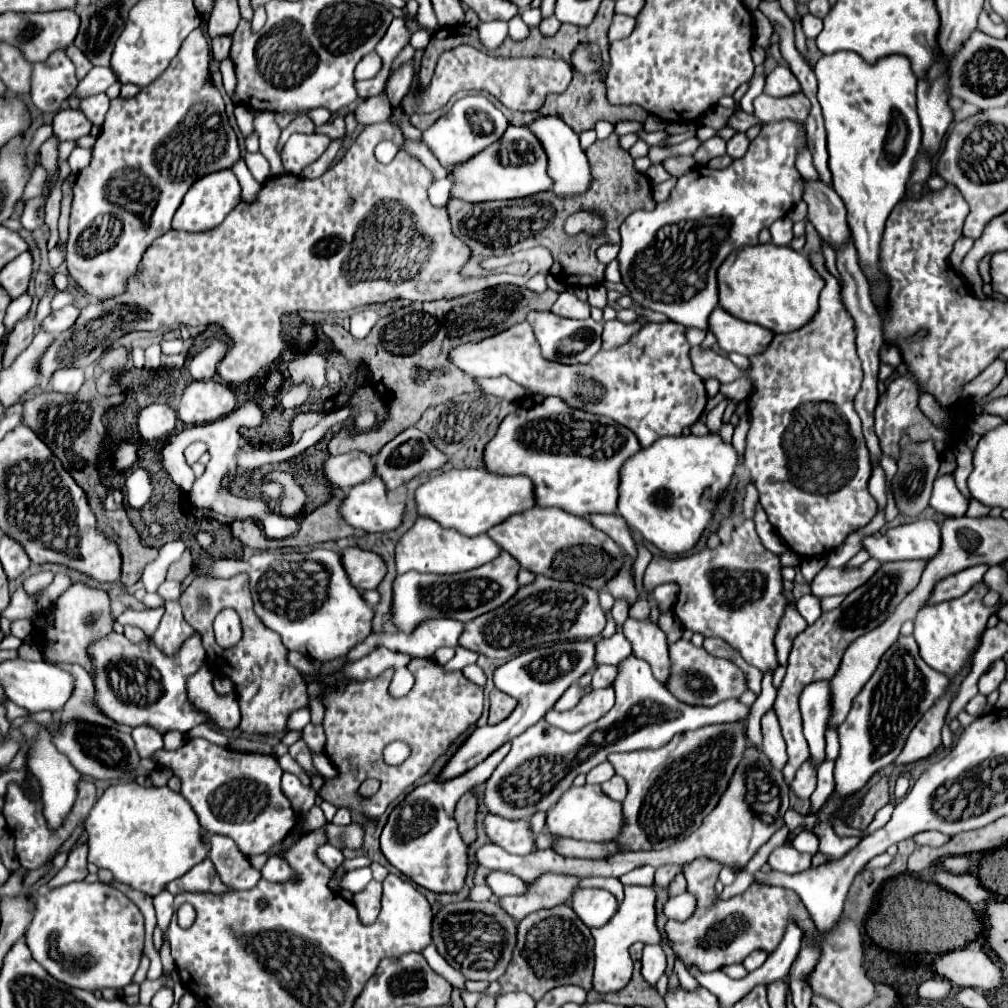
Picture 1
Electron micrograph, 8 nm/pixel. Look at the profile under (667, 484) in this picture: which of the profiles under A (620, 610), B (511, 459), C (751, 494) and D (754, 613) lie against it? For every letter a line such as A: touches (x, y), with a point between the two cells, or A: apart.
A: apart
B: touches (618, 478)
C: apart
D: touches (676, 554)

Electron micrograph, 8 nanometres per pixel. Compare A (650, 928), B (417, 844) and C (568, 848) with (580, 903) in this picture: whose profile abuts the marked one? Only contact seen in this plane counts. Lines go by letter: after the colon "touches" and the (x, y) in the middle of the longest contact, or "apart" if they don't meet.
A: touches (607, 921)
B: apart
C: apart

